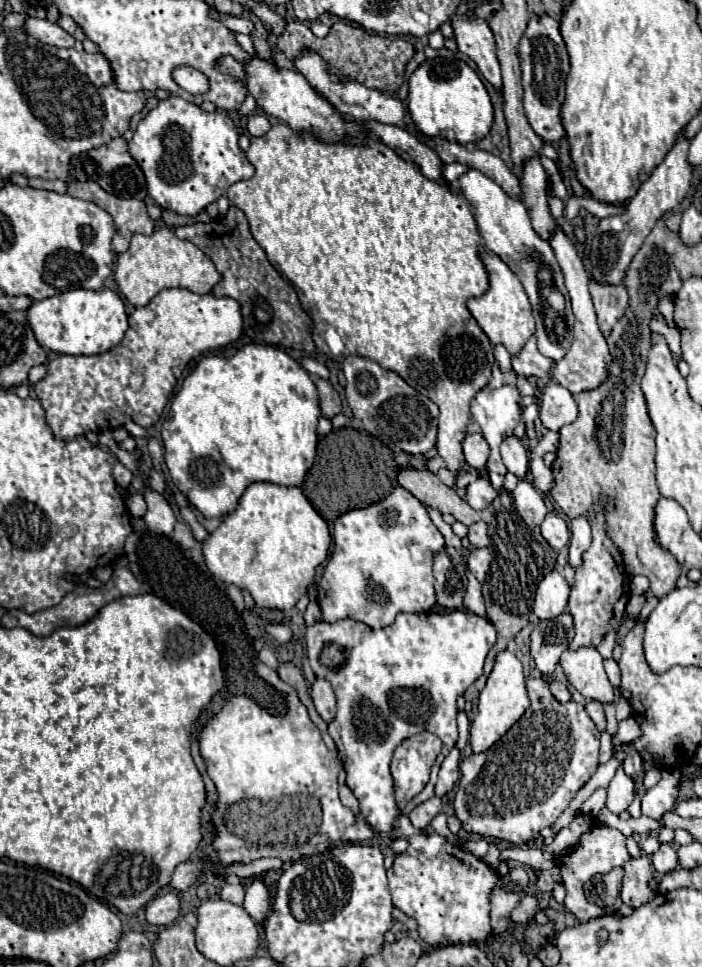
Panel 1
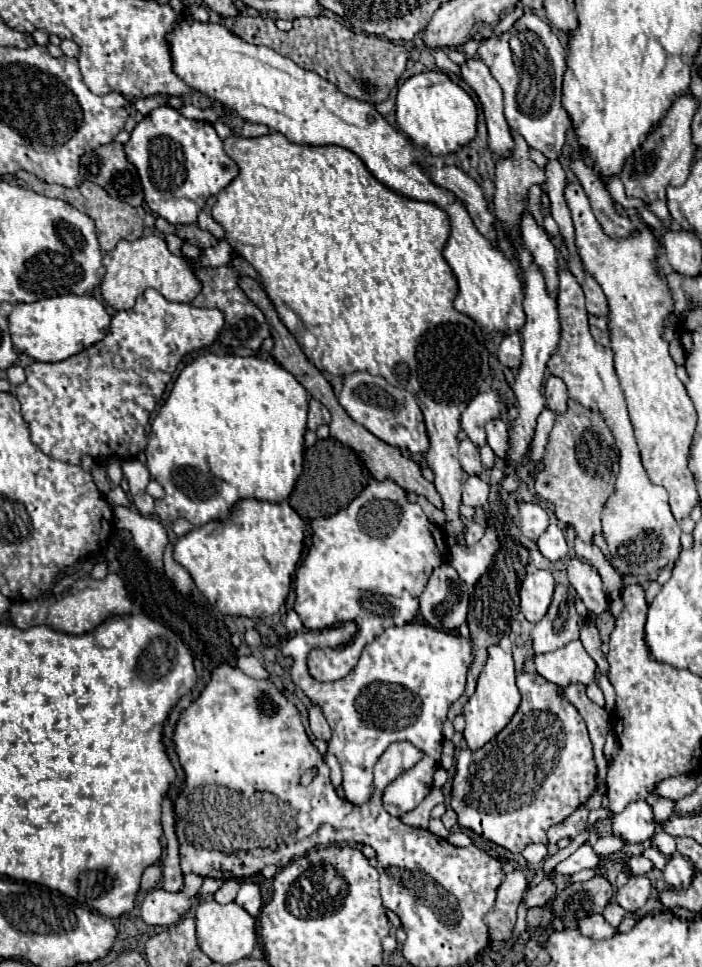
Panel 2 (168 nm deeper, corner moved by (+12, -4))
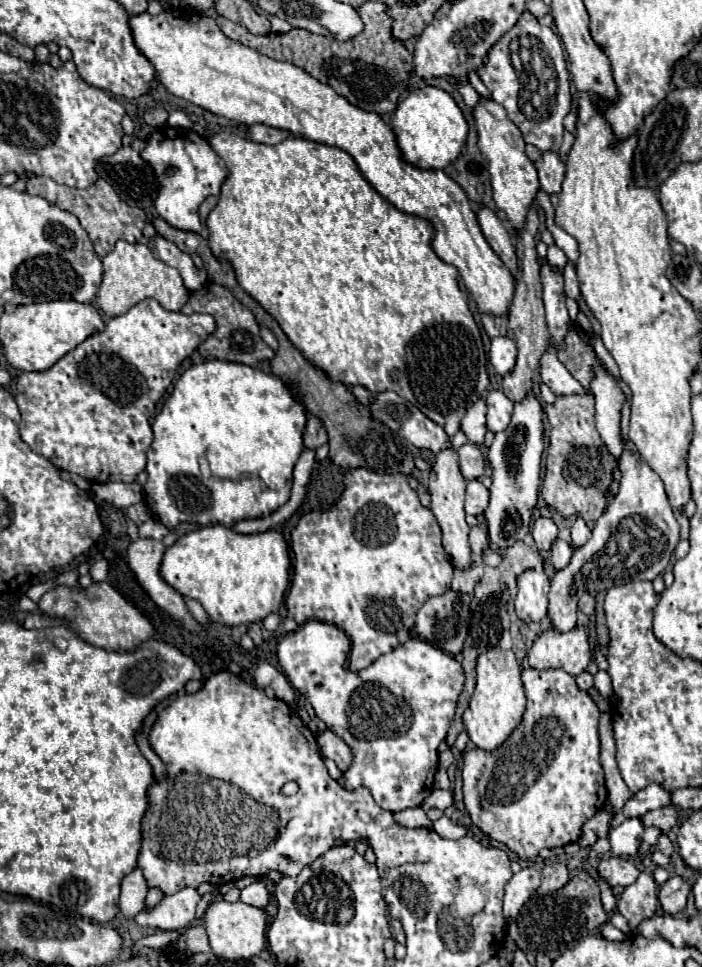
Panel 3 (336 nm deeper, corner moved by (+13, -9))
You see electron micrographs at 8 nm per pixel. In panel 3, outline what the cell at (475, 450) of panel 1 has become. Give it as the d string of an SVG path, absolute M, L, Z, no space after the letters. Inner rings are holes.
M466 443L456 451L456 455L458 455L460 471L466 479L478 479L484 475L484 457L478 445Z

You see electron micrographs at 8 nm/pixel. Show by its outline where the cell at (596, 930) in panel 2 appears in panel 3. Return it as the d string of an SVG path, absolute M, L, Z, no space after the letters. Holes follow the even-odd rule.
M612 923L602 925L602 927L600 927L600 935L602 935L604 939L608 939L608 941L624 941L624 939L626 939L626 935L624 935L620 929L612 927Z

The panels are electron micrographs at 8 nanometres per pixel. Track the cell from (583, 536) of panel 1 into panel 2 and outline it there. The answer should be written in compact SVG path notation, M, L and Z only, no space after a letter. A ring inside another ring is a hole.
M579 556L569 558L569 584L591 612L601 614L607 610L607 598L603 596L599 574Z

